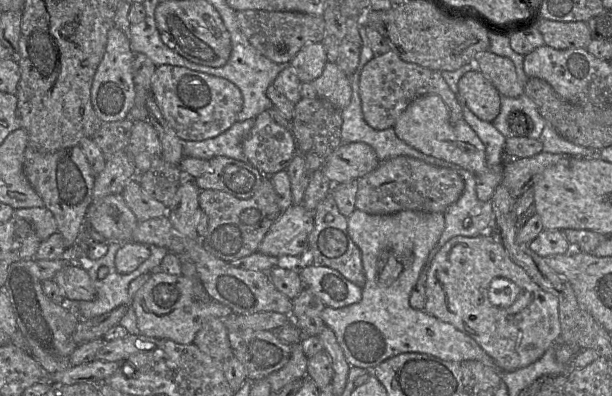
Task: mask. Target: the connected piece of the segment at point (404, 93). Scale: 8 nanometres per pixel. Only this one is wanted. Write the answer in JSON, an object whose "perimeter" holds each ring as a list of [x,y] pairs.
{"perimeter":[[[392,50],[381,55],[375,55],[364,65],[359,78],[359,94],[364,119],[375,130],[382,131],[393,127],[407,106],[415,98],[424,94],[439,95],[450,111],[452,122],[463,118],[462,109],[454,93],[439,71],[403,61]]]}

